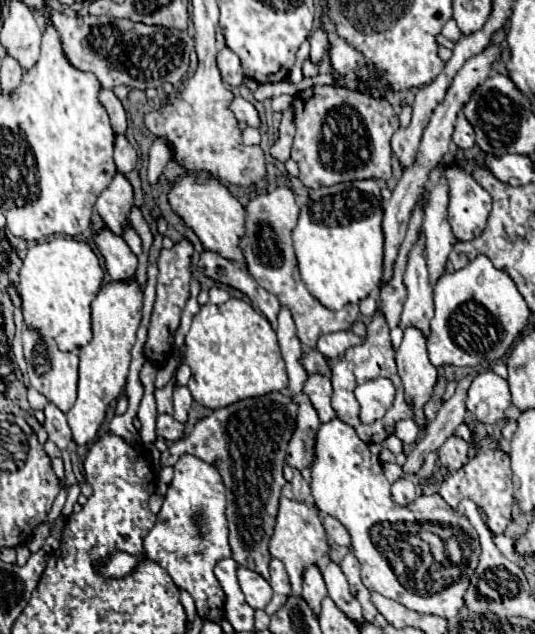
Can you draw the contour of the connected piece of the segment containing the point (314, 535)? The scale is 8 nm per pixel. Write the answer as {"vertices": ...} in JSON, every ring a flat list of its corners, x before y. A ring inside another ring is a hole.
{"vertices":[[281,498,277,522,275,522,275,532,273,532,271,542,269,542,269,552,271,552,273,558,279,558,285,564,285,568,289,572,293,594,301,596,301,578,303,578,305,566,317,562,321,556,329,554,327,534,321,526,319,510,313,504,307,504,307,502]]}

